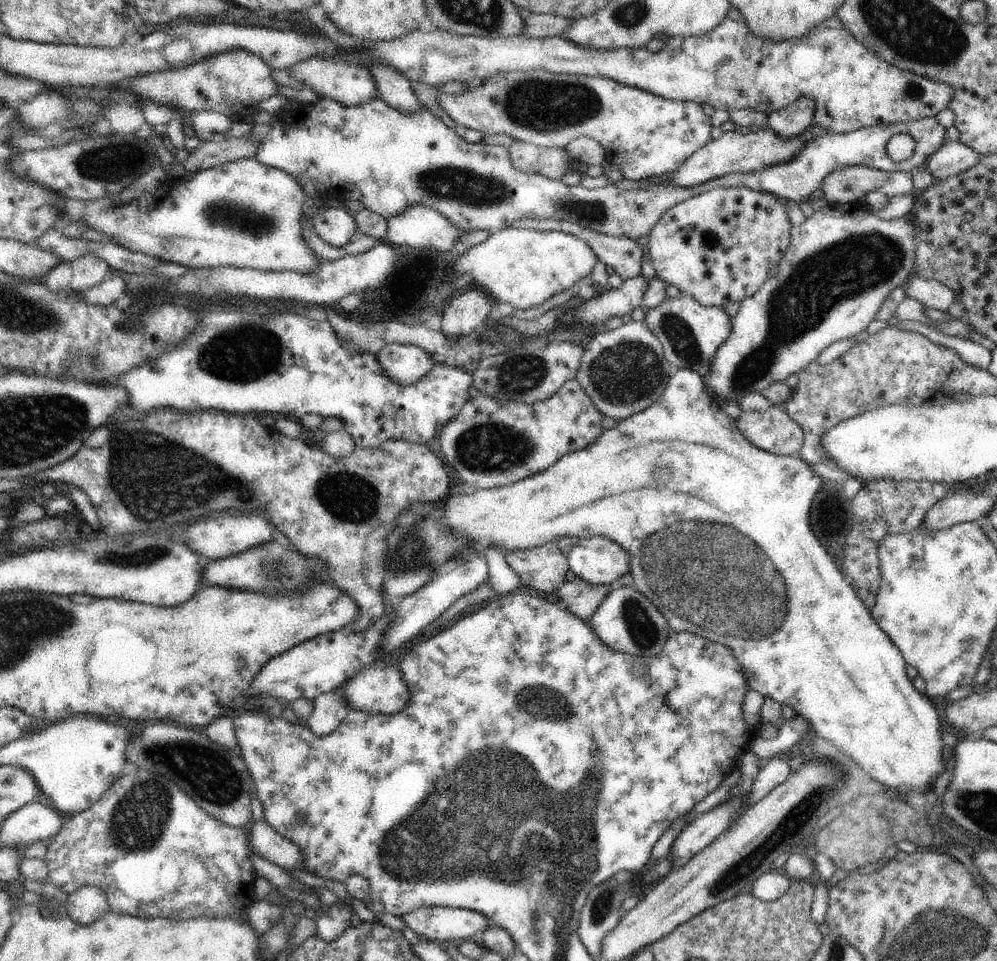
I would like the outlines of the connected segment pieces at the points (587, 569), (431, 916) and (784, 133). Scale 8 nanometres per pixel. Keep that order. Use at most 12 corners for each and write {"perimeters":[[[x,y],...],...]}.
{"perimeters":[[[602,536],[576,542],[567,563],[576,577],[614,586],[631,554]],[[429,906],[400,917],[422,940],[446,945],[492,925],[481,912]],[[802,97],[769,115],[781,139],[812,126],[816,101]]]}

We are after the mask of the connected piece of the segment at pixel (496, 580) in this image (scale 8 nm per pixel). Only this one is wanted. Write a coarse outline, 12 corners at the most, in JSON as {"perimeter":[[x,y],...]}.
{"perimeter":[[499,547],[484,552],[496,596],[521,591],[521,578]]}

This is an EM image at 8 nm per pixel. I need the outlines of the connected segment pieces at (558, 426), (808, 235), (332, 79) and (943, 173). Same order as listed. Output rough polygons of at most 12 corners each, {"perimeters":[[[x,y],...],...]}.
{"perimeters":[[[576,379],[534,404],[478,392],[441,428],[460,485],[507,487],[602,432]],[[825,205],[731,320],[705,392],[738,405],[872,324],[917,227]],[[311,56],[291,75],[320,98],[359,107],[378,98],[366,67]],[[947,141],[925,168],[943,181],[972,168],[981,156]]]}

